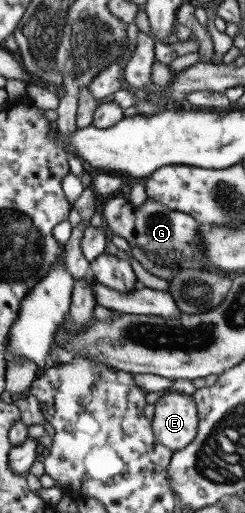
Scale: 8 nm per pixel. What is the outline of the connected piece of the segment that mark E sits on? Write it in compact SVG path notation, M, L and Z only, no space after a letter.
M163 390L153 407L150 426L155 439L172 452L182 450L195 437L198 424L191 395Z

